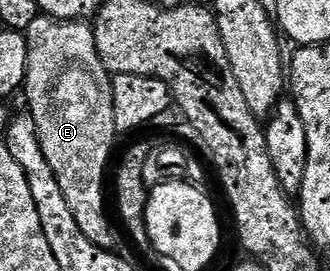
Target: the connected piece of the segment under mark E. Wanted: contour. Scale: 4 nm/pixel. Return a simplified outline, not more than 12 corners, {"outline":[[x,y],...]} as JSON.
{"outline":[[41,16],[22,94],[82,236],[115,251],[112,75],[84,20]]}

